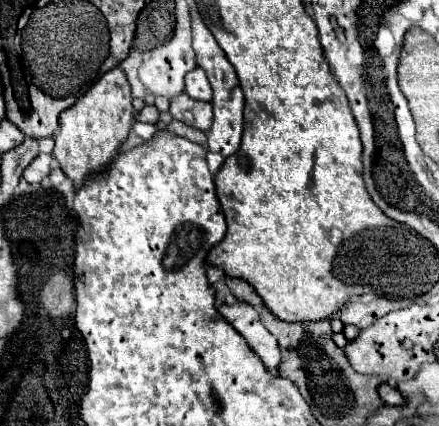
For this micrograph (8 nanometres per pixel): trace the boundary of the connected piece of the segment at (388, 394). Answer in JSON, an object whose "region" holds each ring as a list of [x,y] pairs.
{"region":[[[381,383],[381,385],[379,385],[379,397],[381,397],[383,403],[387,403],[387,405],[403,405],[403,403],[405,403],[405,399],[401,397],[401,393],[399,393],[395,387],[387,385],[387,383]]]}

